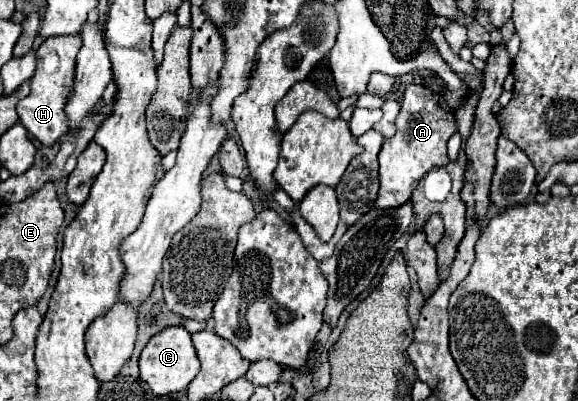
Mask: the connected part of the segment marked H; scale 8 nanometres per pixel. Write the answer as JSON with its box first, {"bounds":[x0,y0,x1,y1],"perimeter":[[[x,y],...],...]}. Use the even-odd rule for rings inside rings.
{"bounds":[16,35,82,147],"perimeter":[[[80,35],[46,39],[36,51],[38,67],[32,77],[32,85],[30,85],[32,91],[16,105],[20,123],[28,129],[28,133],[32,133],[46,147],[52,147],[68,131],[64,107],[70,97],[70,89],[74,87],[74,65],[76,65],[76,53],[80,51],[80,45],[82,45]]]}

